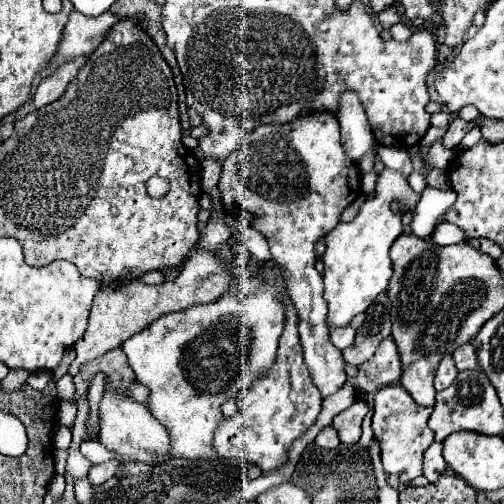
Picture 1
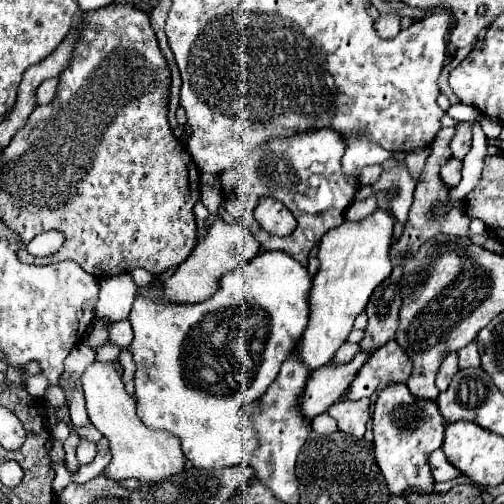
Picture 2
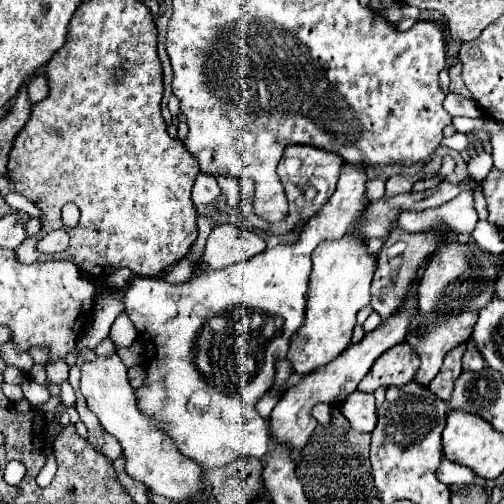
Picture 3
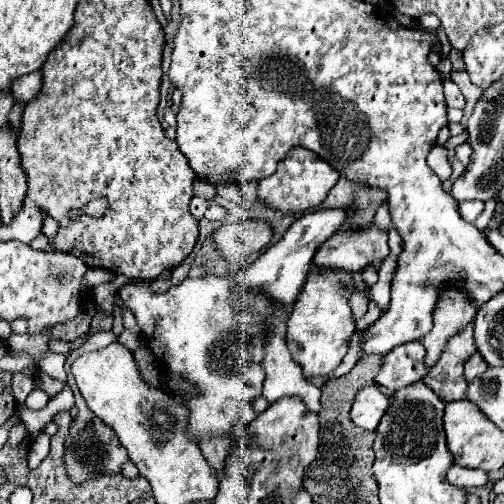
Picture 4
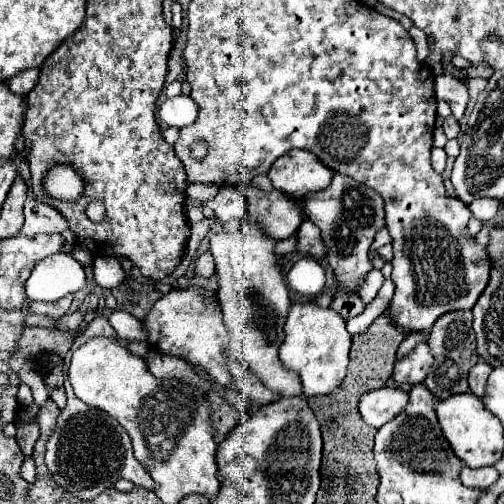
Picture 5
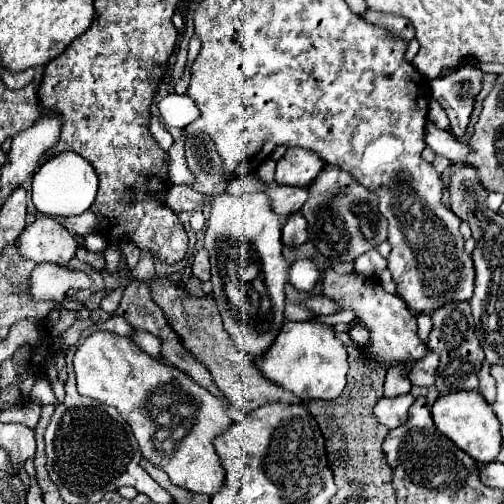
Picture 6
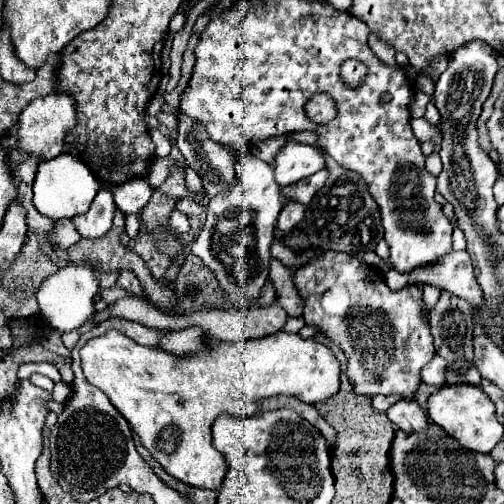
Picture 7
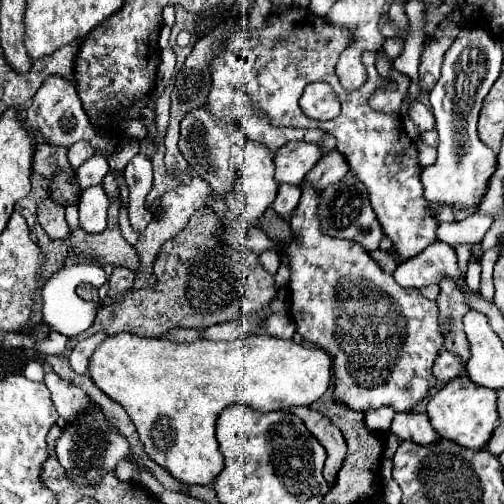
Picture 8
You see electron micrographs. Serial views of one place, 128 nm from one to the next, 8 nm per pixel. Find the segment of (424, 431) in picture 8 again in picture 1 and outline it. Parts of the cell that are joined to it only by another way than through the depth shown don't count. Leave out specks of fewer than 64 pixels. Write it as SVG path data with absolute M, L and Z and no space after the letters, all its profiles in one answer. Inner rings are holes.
M356 400L350 408L346 408L340 414L334 416L332 426L336 428L340 442L344 442L344 444L356 444L360 440L362 418L366 416L366 412L368 412L366 400Z

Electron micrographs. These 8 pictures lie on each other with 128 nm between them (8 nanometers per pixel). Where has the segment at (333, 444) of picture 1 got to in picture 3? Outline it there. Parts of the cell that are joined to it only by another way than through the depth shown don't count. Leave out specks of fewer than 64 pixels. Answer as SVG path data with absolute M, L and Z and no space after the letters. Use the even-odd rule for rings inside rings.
M316 404L314 418L318 420L318 424L328 424L332 420L332 406L330 404Z

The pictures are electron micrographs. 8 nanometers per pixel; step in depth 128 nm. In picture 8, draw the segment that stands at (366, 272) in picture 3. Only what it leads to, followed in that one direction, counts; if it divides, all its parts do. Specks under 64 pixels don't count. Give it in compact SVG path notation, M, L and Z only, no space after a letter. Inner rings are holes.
M134 334L108 336L90 356L88 374L94 384L114 402L118 402L132 422L148 456L166 468L184 484L212 484L224 468L224 456L214 438L214 424L220 412L232 404L246 404L260 412L286 410L290 406L308 406L322 398L332 384L332 360L322 348L304 348L294 340L252 334L230 342L170 342L158 338L140 338Z

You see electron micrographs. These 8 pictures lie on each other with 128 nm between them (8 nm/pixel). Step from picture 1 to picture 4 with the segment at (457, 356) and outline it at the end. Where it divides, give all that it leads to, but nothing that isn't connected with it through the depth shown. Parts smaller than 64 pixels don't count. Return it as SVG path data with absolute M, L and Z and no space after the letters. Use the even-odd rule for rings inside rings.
M476 352L476 354L472 354L472 356L466 360L466 364L464 364L464 376L466 376L466 380L470 382L470 380L474 380L476 376L480 376L486 368L488 368L488 364L486 364L484 358Z

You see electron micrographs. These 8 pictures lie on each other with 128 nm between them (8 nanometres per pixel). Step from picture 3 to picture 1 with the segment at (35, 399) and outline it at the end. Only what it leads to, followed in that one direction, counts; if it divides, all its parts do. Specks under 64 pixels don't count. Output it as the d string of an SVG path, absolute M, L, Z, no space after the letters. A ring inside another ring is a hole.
M32 372L28 378L28 386L32 386L34 390L44 390L46 384L52 380L52 372Z

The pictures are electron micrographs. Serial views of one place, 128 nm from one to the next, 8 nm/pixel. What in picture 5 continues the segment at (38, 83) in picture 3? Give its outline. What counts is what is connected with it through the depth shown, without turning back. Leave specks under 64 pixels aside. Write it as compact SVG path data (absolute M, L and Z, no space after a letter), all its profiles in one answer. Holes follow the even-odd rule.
M32 68L32 70L24 70L24 72L16 74L14 78L10 78L10 80L8 80L8 86L10 86L10 90L12 90L14 94L26 96L26 94L36 86L38 74L40 74L40 70L34 70L34 68Z

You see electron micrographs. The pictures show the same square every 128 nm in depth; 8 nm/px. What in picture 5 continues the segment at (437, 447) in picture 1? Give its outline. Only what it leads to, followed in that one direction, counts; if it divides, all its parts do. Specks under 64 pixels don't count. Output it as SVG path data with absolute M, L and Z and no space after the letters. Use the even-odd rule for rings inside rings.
M494 466L488 468L462 468L460 470L460 480L464 486L470 488L488 488L490 484L494 484L500 478L500 474L496 472Z

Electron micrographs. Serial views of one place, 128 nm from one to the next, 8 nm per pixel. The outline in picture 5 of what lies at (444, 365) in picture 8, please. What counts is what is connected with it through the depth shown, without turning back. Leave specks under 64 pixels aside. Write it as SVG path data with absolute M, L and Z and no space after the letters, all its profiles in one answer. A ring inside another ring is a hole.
M420 342L412 352L408 352L404 358L398 358L394 362L392 380L400 386L420 384L420 382L424 382L432 362L434 360L432 360L432 354L428 350L428 344Z

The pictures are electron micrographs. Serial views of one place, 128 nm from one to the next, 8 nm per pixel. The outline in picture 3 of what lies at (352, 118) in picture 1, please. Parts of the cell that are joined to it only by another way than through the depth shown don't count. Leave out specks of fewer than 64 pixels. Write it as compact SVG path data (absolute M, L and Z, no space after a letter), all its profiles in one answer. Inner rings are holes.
M344 164L332 200L328 200L324 208L314 218L310 218L296 244L280 244L276 248L256 254L246 262L222 270L210 270L202 276L194 276L184 284L170 284L164 278L134 278L124 290L122 300L126 304L126 314L136 326L146 350L148 376L144 386L136 390L138 408L144 412L144 416L152 418L156 428L164 430L174 440L184 456L200 464L202 470L220 468L248 456L264 458L270 450L268 422L258 416L254 406L258 398L264 396L268 388L272 388L276 360L286 358L286 352L290 348L290 336L304 322L308 278L312 270L310 254L320 244L320 240L332 240L348 232L350 222L366 208L364 184L364 164ZM230 308L234 308L234 330L206 330L210 318Z

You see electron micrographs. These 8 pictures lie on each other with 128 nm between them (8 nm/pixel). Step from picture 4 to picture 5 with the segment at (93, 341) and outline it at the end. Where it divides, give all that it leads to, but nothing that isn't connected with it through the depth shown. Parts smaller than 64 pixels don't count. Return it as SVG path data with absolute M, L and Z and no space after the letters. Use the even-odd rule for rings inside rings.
M96 316L96 318L90 322L90 326L86 328L86 332L76 340L76 344L72 346L72 350L78 348L80 344L84 344L86 340L94 338L94 336L106 336L106 338L114 338L114 340L118 340L118 334L116 334L116 330L110 326L110 322L108 322L104 316Z

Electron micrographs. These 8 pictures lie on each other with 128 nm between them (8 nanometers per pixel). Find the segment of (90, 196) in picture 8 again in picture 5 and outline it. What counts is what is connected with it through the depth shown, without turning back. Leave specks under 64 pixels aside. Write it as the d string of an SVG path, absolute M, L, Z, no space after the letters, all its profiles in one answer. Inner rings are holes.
M28 198L24 202L24 218L24 226L20 228L20 234L24 236L60 234L68 230L68 220L58 210L36 198Z

